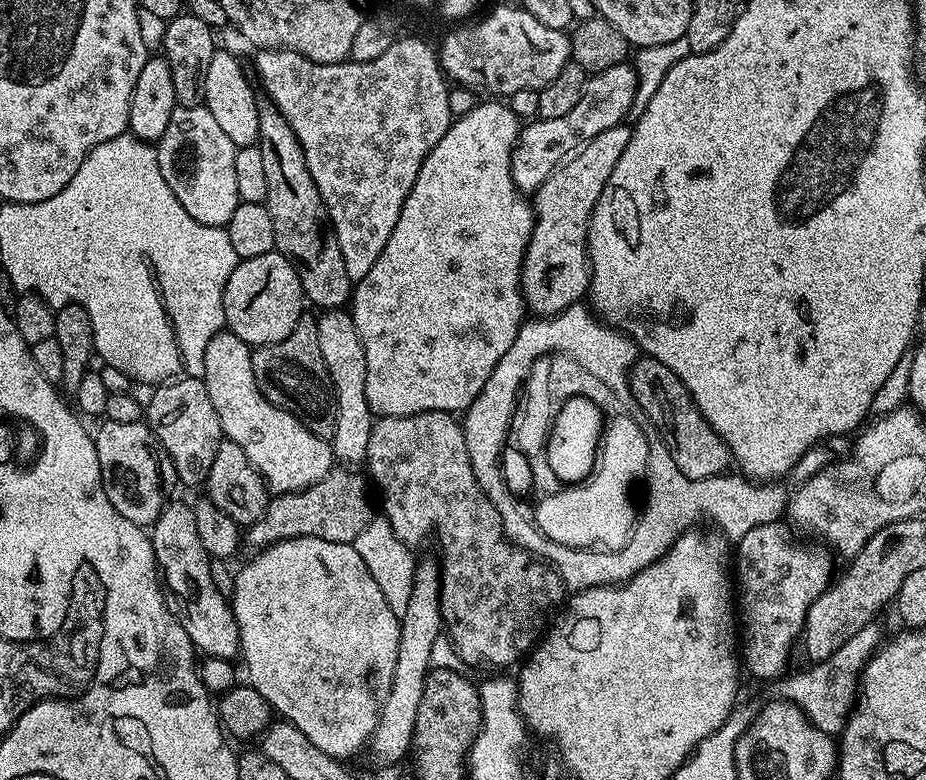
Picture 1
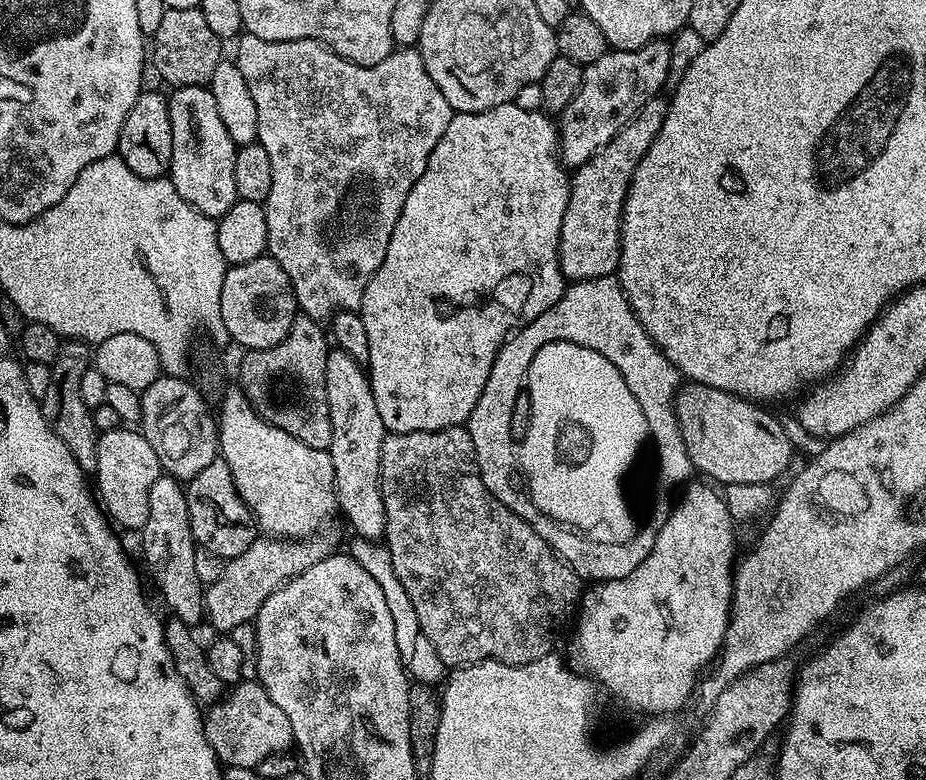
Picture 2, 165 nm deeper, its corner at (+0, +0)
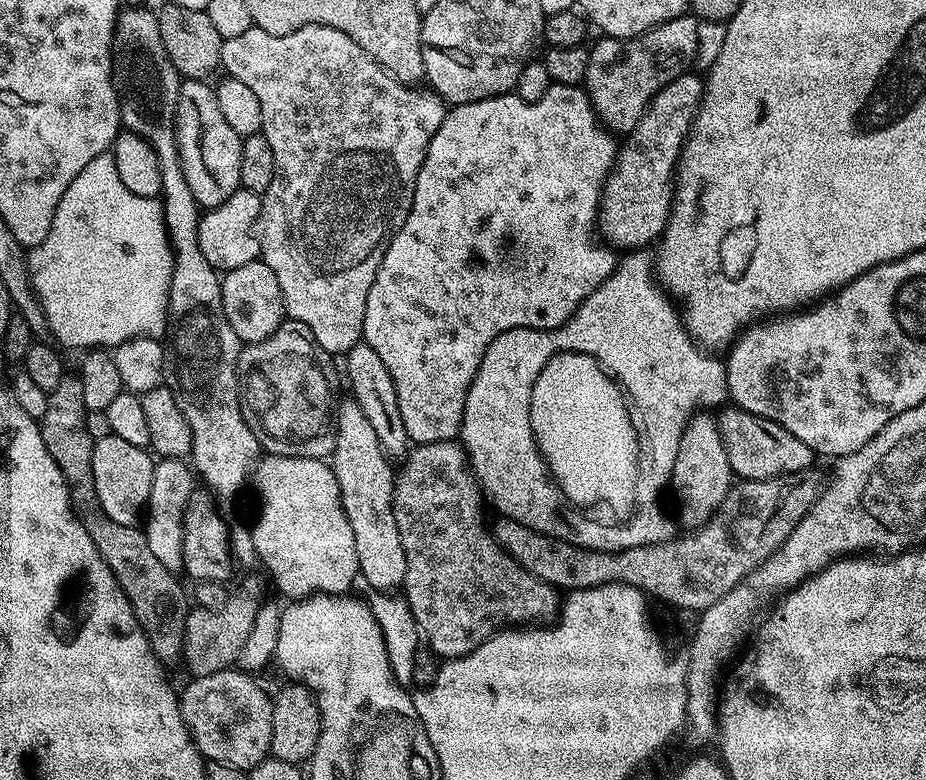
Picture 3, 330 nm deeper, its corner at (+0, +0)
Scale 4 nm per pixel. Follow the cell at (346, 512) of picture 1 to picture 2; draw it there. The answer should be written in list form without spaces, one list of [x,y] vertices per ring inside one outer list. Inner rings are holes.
[[[328,531],[303,538],[253,540],[250,547],[242,550],[242,554],[225,563],[222,578],[218,578],[218,582],[207,585],[204,593],[204,614],[207,623],[212,623],[220,634],[232,634],[235,633],[232,632],[235,628],[240,628],[243,624],[251,625],[258,610],[262,610],[266,598],[270,598],[272,592],[337,551],[336,543],[339,542],[340,536],[336,532]]]

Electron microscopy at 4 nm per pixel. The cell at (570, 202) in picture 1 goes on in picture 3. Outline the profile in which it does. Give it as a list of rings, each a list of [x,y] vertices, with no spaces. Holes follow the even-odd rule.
[[[689,70],[665,84],[648,105],[638,126],[627,133],[628,141],[625,144],[623,141],[617,151],[616,162],[604,181],[598,217],[599,235],[613,249],[644,250],[649,247],[647,244],[655,245],[664,234],[674,203],[674,177],[680,152],[704,96],[704,80],[695,74]]]

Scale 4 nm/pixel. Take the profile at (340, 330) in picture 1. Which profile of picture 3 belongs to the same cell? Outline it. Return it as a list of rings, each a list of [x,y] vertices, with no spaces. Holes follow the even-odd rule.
[[[354,399],[339,401],[336,445],[330,463],[340,487],[340,504],[350,522],[350,530],[354,530],[354,550],[358,554],[362,580],[380,594],[388,594],[391,588],[399,589],[406,578],[406,554],[392,513],[394,470],[388,466],[390,460],[384,455],[378,434],[374,434],[366,414],[362,414],[362,406]]]

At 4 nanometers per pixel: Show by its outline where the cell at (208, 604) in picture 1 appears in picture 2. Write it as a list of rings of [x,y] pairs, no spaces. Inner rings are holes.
[[[161,474],[154,486],[150,486],[150,514],[142,529],[144,535],[144,560],[160,587],[166,603],[172,607],[171,615],[183,624],[196,626],[205,619],[204,593],[197,571],[194,570],[194,558],[198,545],[192,539],[190,518],[186,506],[186,488],[181,481],[167,474]]]

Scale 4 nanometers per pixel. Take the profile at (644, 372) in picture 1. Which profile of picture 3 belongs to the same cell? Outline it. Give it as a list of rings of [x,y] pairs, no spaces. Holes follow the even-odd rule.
[[[735,406],[725,407],[724,410],[725,412],[719,413],[718,416],[722,442],[726,446],[726,454],[730,458],[732,471],[740,480],[765,480],[791,472],[803,472],[813,467],[814,454],[810,450],[810,446],[806,446],[806,442],[798,442],[798,438],[794,438],[794,434],[790,434],[790,430],[778,426],[778,422],[770,422],[770,418],[758,418]]]

